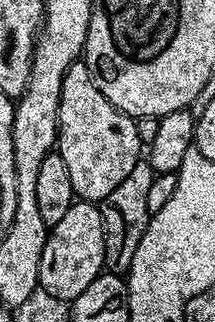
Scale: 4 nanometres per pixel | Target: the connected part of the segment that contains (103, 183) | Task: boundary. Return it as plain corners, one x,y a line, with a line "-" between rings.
80,60
73,63
69,72
65,72
65,80
61,84
57,152
69,168
69,180
73,180
76,199
96,204
106,200
109,192
113,192
113,188
117,188
117,184
121,184
121,180
125,180
129,172
133,172
133,164
140,162
141,150
139,154
139,149
141,149
141,143
137,136
135,119
122,114
116,106
109,104
109,100
105,100
97,84
93,84
93,76
86,62

